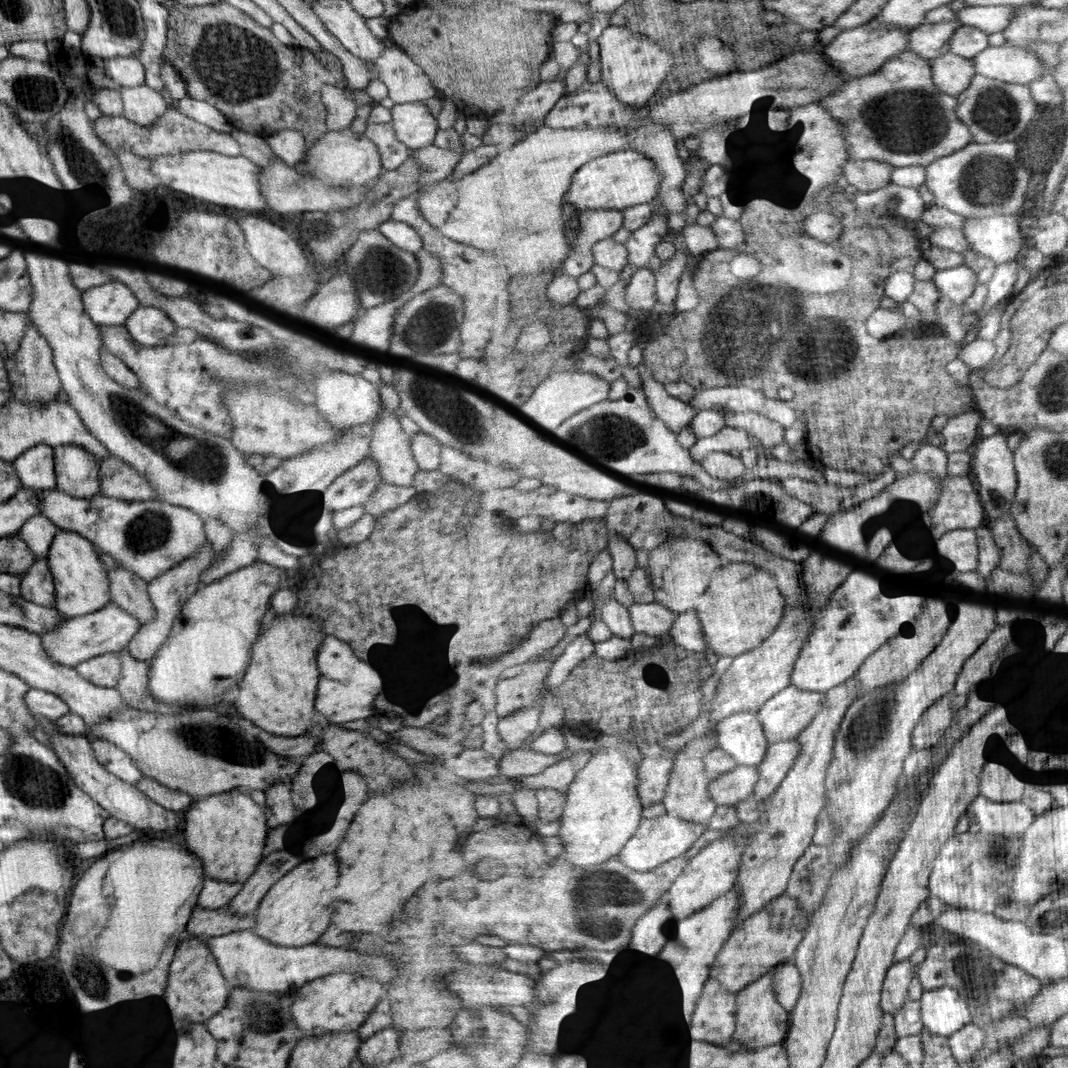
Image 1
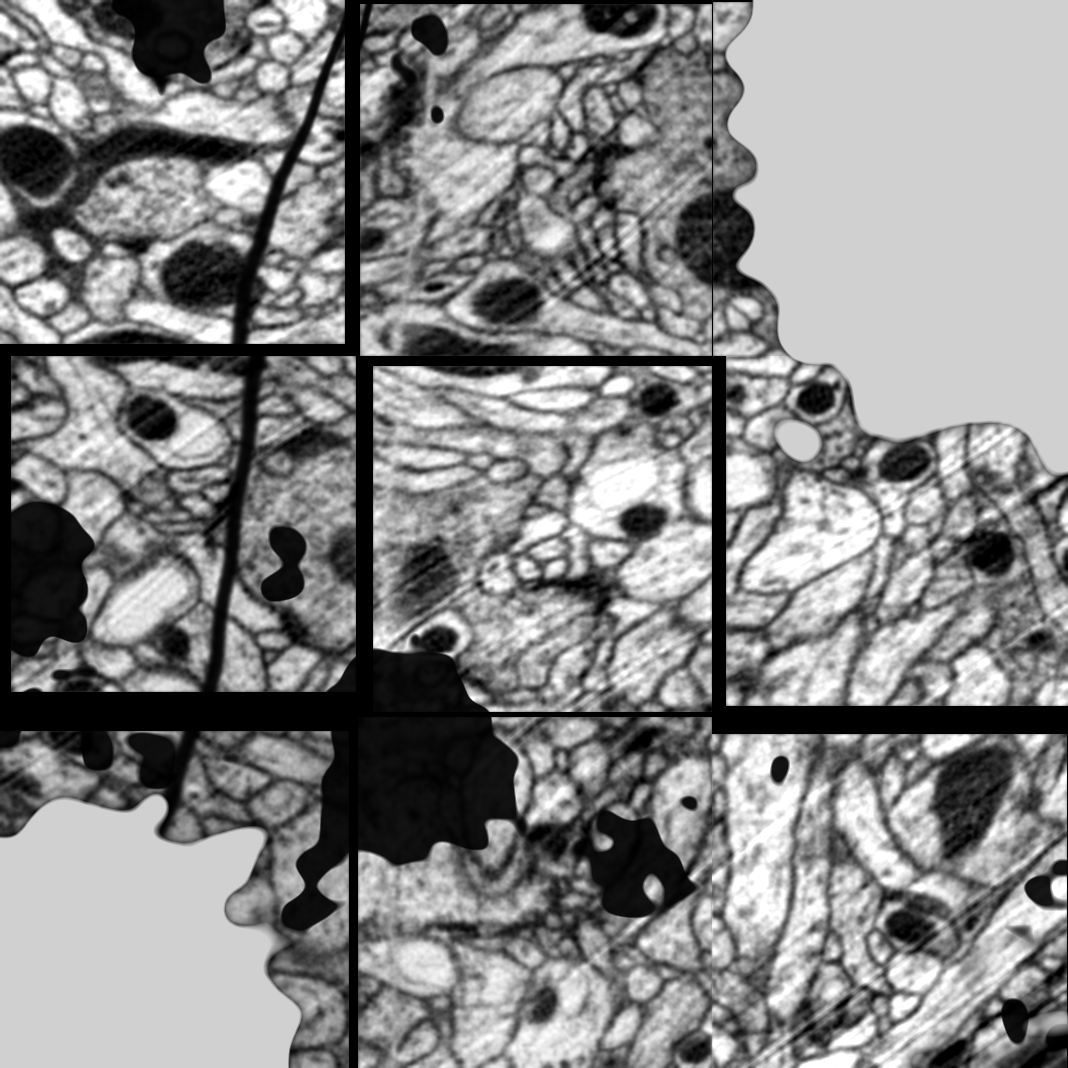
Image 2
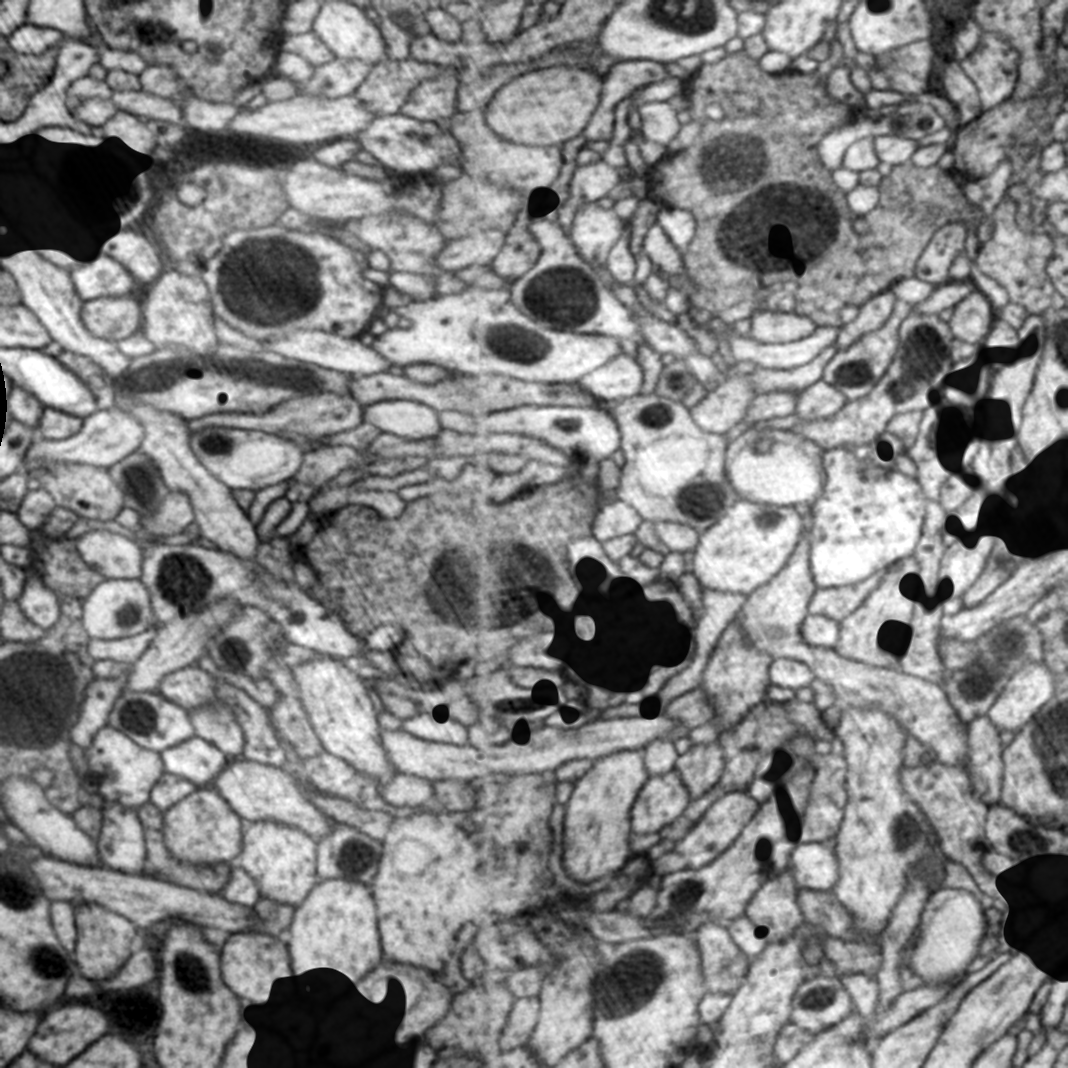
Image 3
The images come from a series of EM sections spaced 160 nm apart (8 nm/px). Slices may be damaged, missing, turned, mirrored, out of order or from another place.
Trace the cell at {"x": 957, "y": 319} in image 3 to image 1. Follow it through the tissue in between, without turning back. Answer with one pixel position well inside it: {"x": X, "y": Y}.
{"x": 961, "y": 507}

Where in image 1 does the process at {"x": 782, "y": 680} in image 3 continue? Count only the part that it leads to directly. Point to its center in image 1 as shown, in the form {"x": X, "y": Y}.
{"x": 741, "y": 735}

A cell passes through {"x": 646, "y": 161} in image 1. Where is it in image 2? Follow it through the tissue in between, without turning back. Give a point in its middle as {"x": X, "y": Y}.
{"x": 507, "y": 107}

